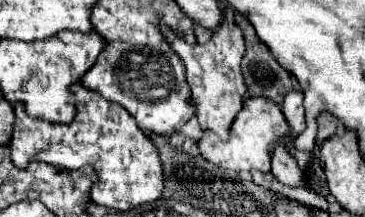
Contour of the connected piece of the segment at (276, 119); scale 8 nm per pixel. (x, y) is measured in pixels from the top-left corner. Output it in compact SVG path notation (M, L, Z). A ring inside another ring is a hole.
M247 98L243 104L243 110L237 114L229 140L221 142L215 134L203 132L203 138L199 140L199 150L203 158L213 162L215 166L221 166L225 170L259 170L259 172L269 172L271 170L271 150L279 144L285 142L289 154L297 160L299 168L307 172L307 166L311 166L311 158L315 158L315 152L301 152L295 150L295 136L291 134L287 120L283 118L283 110L279 104L267 100L267 98Z

